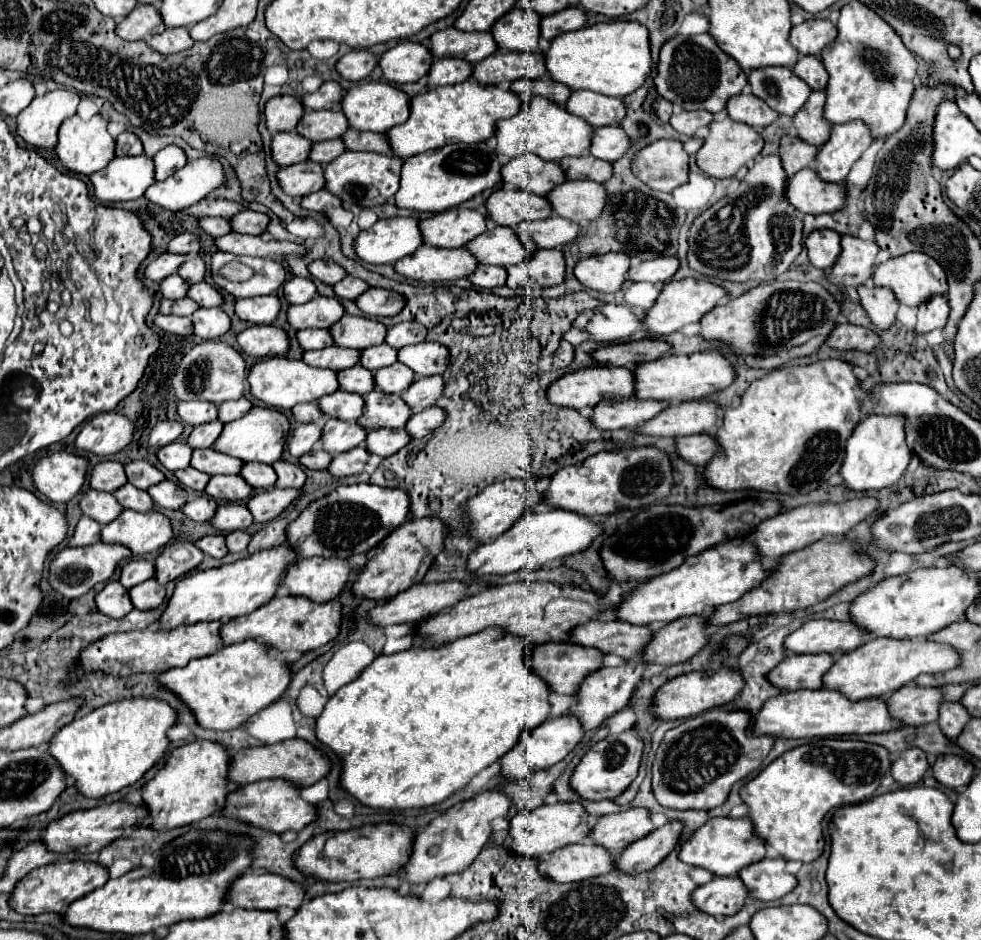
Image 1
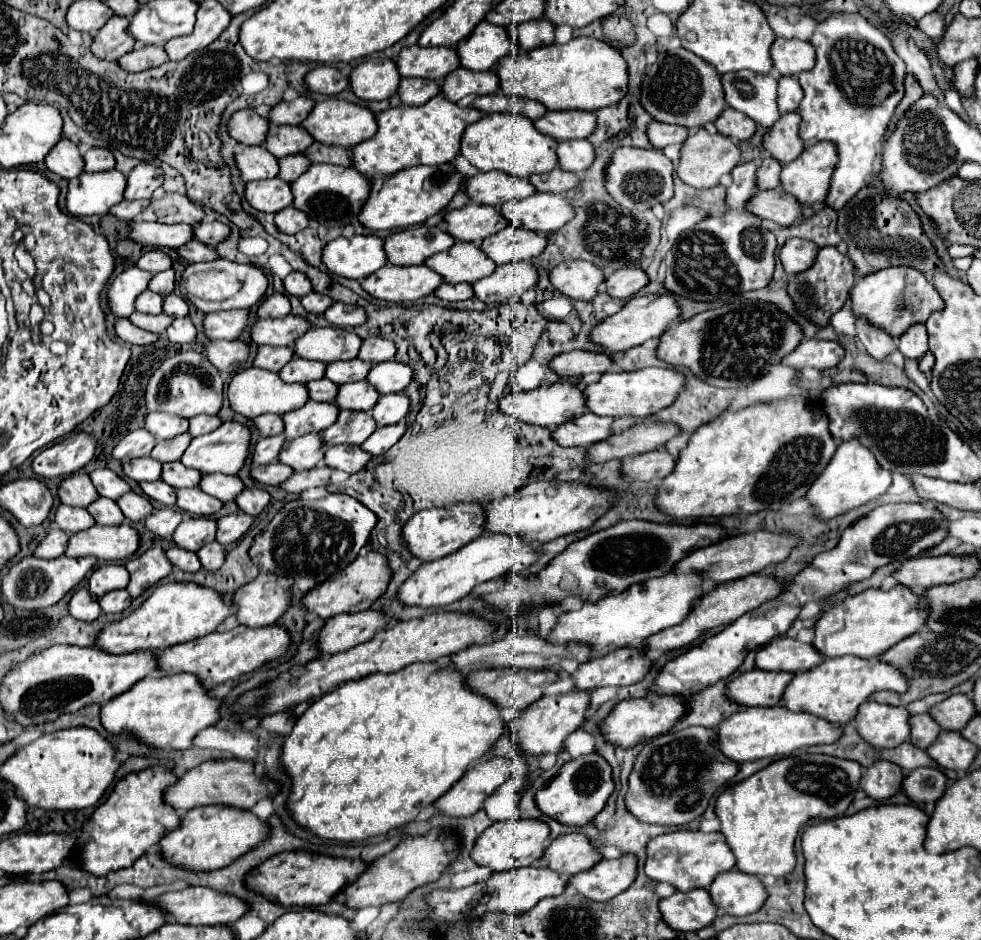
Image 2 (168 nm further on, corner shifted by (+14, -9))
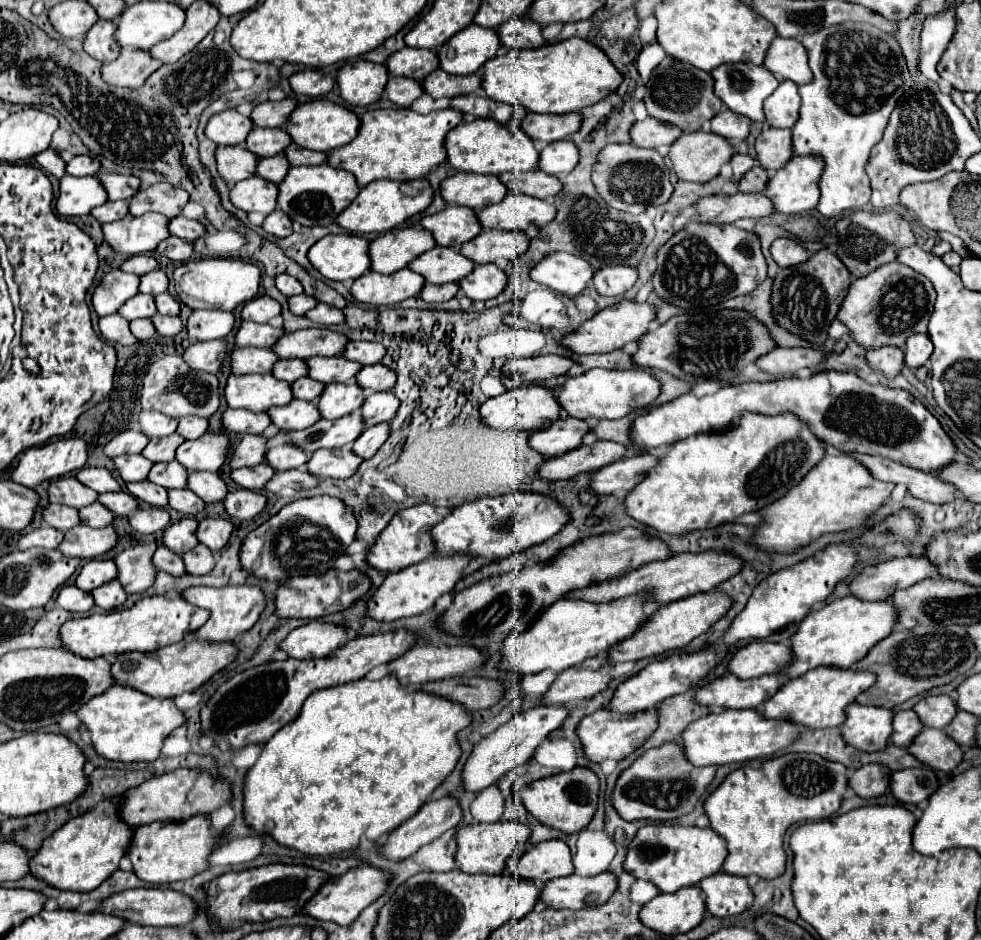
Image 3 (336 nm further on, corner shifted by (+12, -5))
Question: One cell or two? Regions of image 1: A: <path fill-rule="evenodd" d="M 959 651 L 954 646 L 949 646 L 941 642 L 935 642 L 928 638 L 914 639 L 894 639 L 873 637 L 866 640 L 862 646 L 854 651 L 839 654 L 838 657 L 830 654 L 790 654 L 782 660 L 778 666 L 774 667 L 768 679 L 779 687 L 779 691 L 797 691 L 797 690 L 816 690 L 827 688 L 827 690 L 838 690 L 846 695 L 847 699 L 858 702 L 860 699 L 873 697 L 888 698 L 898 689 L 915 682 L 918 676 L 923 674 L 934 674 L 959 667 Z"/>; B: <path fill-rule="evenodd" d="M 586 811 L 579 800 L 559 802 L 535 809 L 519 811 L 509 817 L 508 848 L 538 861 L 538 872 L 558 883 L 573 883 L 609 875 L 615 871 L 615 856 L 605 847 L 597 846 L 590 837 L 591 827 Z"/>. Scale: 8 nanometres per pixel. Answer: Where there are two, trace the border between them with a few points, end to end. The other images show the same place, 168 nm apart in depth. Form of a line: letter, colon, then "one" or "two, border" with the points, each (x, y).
A: two, border (836, 657), (833, 664), (822, 676), (823, 687)
B: two, border (591, 841), (561, 846), (552, 853), (537, 860)

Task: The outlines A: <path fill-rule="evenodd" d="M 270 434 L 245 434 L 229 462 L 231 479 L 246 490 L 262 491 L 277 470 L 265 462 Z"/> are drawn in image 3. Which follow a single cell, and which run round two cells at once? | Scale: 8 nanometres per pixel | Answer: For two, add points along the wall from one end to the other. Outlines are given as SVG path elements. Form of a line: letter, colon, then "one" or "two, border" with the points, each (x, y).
A: two, border (264, 461), (256, 465), (238, 467), (231, 471)

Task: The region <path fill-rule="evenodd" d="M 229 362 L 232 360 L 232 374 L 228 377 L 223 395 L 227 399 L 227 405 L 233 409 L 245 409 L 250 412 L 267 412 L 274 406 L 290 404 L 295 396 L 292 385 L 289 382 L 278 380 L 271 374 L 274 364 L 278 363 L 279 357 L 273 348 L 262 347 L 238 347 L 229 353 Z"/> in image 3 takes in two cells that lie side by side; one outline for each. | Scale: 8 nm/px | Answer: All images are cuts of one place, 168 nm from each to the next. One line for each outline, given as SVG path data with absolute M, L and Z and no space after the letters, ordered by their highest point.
M238 347L229 353L231 371L236 375L267 374L273 372L279 357L273 348Z
M230 374L223 395L227 405L233 409L245 409L250 412L267 412L274 406L290 404L295 396L289 382L278 380L267 374Z

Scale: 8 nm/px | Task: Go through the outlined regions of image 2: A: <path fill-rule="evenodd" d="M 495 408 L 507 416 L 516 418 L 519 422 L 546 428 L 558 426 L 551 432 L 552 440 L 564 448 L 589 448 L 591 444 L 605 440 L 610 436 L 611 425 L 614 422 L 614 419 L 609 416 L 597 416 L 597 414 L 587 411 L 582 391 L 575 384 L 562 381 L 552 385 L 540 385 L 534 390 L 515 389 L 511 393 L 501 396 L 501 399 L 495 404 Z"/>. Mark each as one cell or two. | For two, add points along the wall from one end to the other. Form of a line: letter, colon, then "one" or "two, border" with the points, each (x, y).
A: two, border (587, 411), (568, 421), (564, 421), (558, 426)

